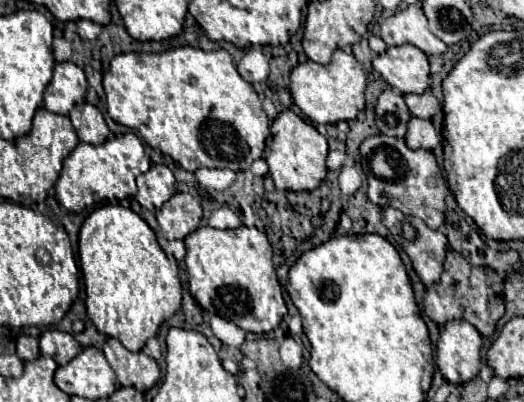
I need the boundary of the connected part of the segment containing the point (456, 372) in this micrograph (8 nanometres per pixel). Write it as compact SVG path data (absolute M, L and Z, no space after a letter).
M464 319L448 321L438 339L436 363L444 379L450 383L466 383L480 369L480 349L482 335L480 331Z

